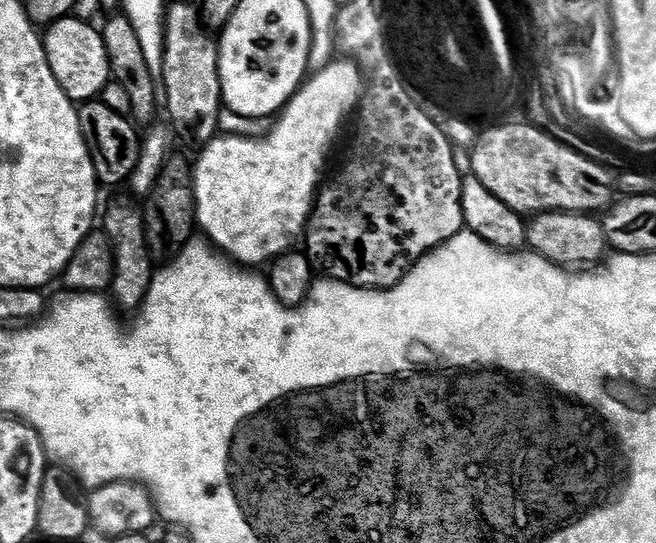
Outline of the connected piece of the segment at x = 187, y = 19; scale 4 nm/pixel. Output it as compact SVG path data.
M169 3L166 8L162 96L168 99L173 122L182 131L189 132L198 145L205 146L216 139L224 99L218 70L218 44L205 32L197 9L195 12L188 4Z

